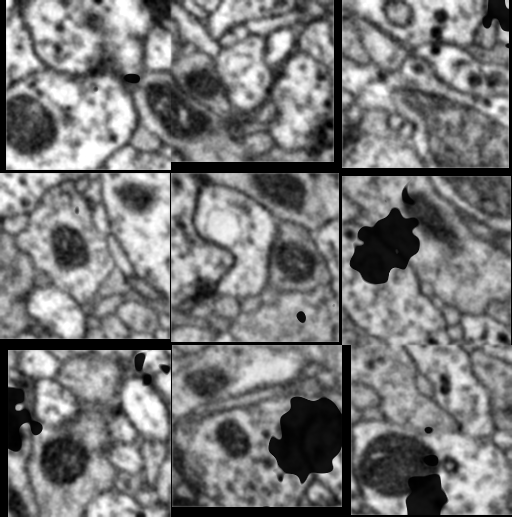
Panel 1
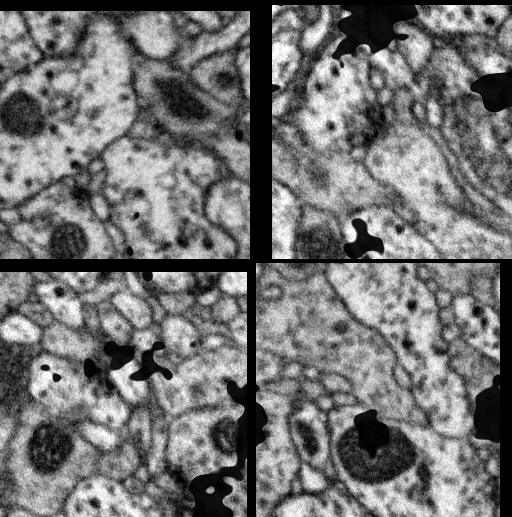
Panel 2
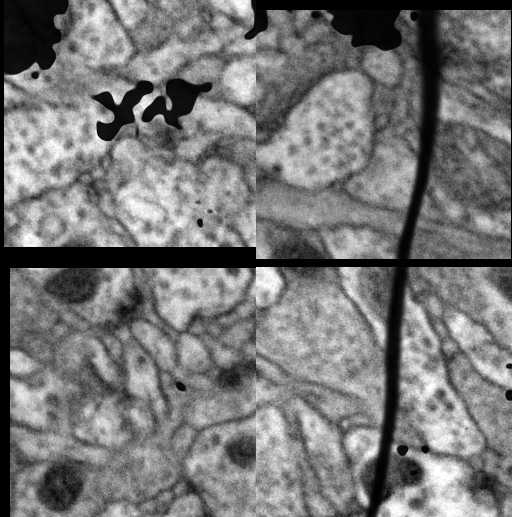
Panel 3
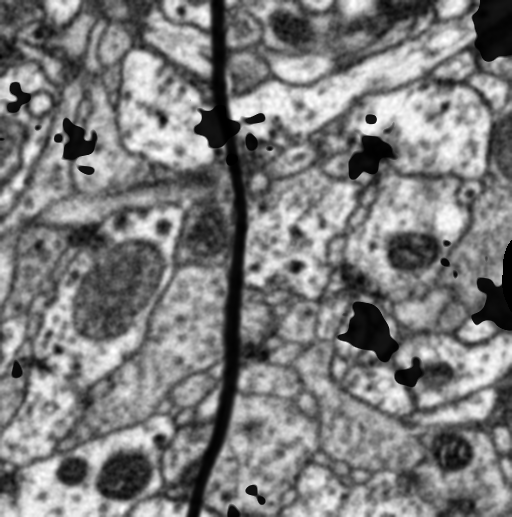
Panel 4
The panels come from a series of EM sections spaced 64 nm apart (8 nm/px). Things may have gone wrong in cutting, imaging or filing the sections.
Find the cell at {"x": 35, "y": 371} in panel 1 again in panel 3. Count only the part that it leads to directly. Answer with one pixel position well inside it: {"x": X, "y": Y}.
{"x": 14, "y": 362}

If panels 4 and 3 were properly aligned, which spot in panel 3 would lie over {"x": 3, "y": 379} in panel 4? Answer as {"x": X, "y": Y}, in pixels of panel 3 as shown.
{"x": 473, "y": 373}

